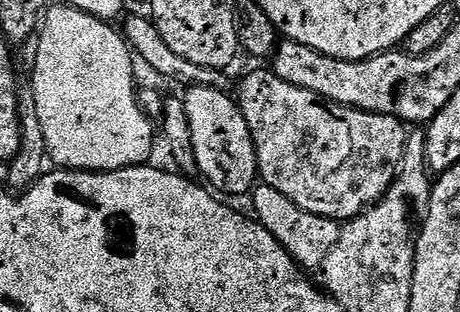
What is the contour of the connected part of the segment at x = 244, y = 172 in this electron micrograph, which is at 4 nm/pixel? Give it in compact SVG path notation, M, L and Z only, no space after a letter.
M197 86L189 88L185 92L188 94L183 94L182 100L186 118L189 120L194 159L197 160L199 176L204 176L203 180L213 190L221 189L216 191L221 194L229 193L232 197L240 197L244 192L247 194L258 181L256 148L252 142L250 127L242 115L239 104L233 98L231 101L222 92L224 91L216 87Z

